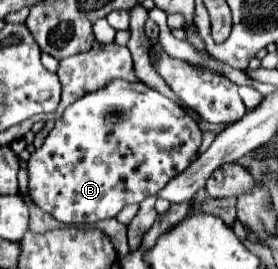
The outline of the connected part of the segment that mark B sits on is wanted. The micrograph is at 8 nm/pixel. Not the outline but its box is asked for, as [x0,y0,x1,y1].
[28,80,202,222]

